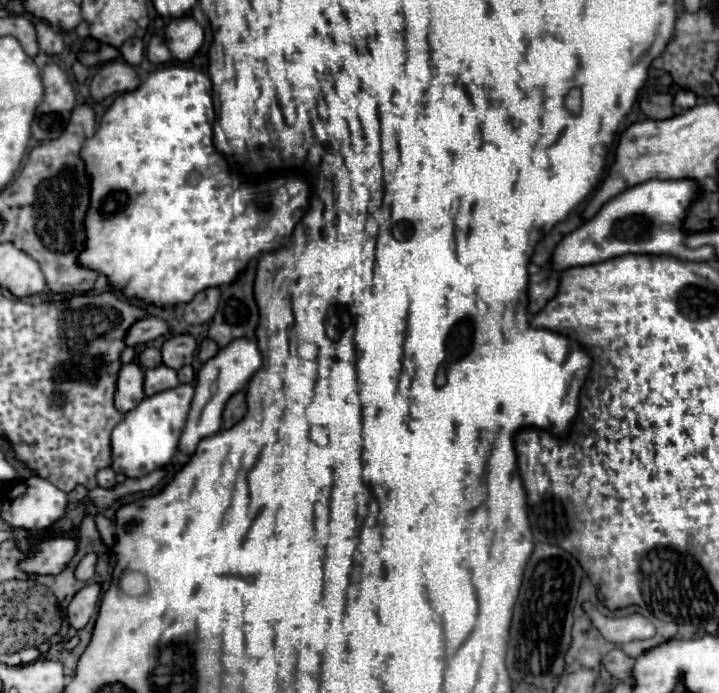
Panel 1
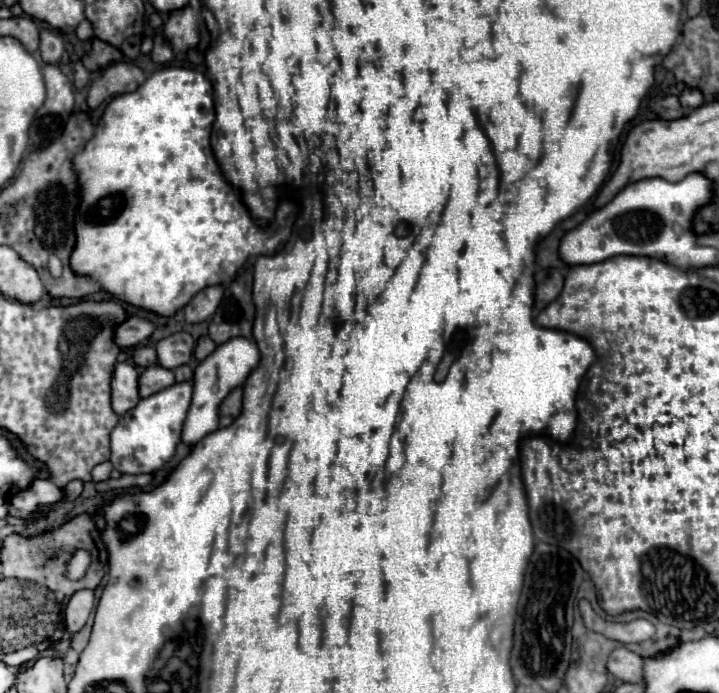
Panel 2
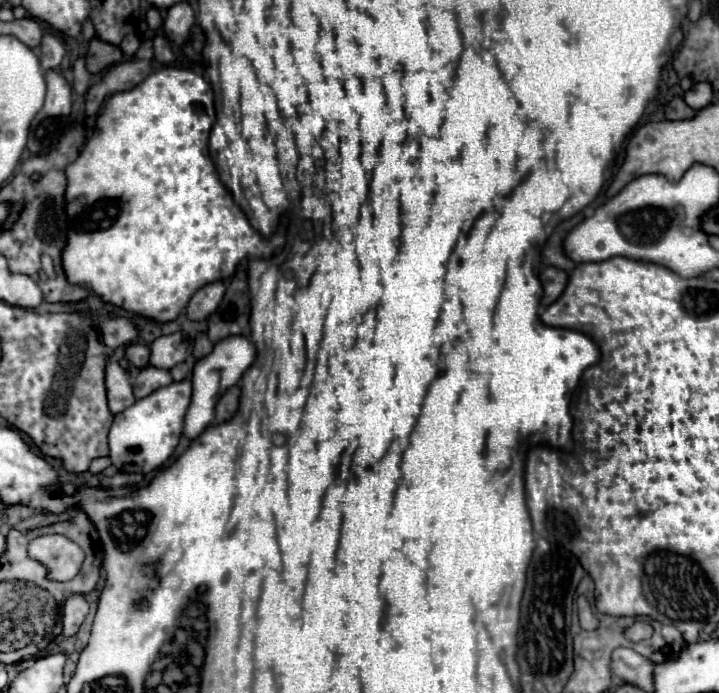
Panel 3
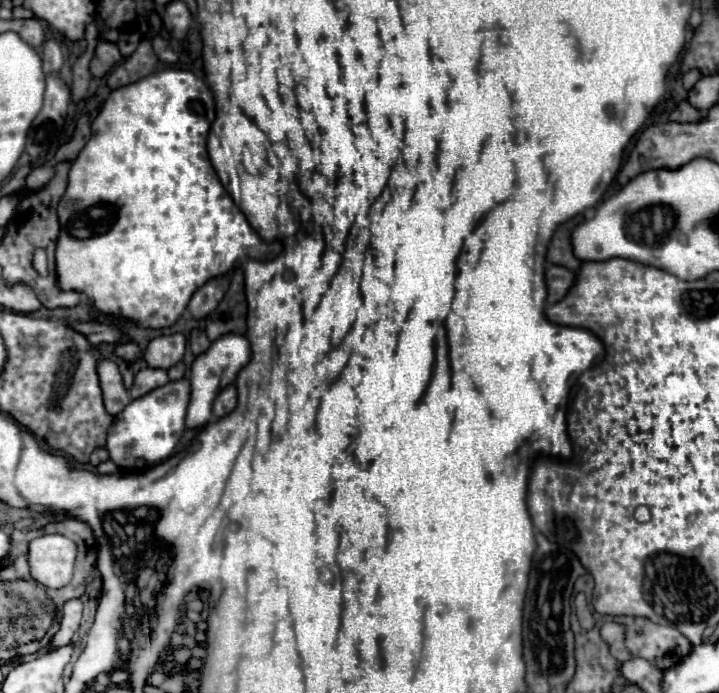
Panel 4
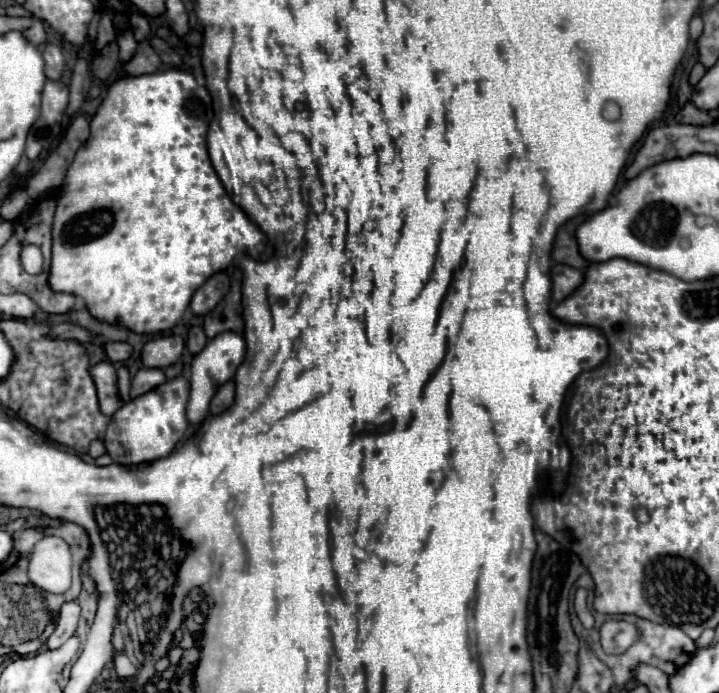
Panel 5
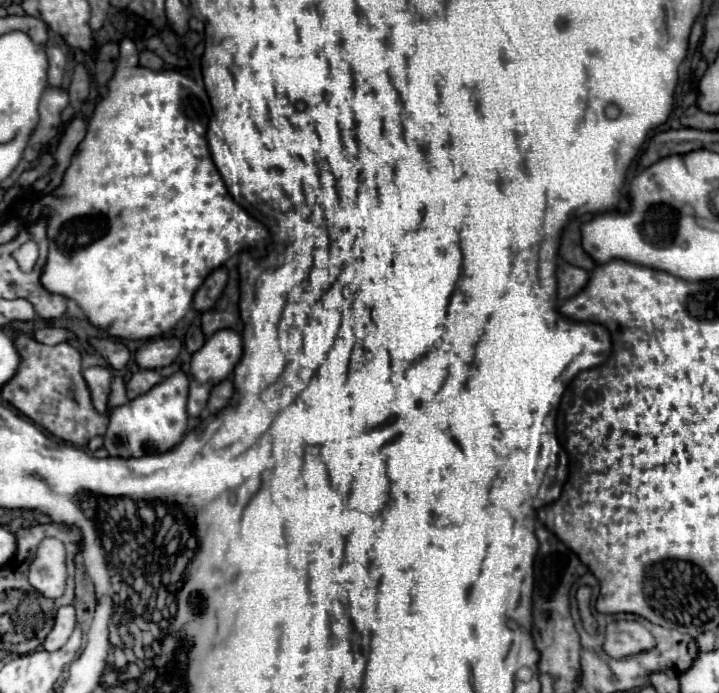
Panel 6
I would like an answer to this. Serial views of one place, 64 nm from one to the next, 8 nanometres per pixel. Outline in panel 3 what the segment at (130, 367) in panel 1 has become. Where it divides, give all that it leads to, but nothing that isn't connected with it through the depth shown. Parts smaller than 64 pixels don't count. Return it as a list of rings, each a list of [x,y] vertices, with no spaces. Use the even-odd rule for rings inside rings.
[[[108,360],[108,368],[104,370],[106,378],[106,392],[108,392],[108,408],[112,414],[122,412],[124,408],[132,406],[134,400],[134,392],[132,392],[132,384],[130,384],[130,376],[126,374],[126,370],[118,364]]]

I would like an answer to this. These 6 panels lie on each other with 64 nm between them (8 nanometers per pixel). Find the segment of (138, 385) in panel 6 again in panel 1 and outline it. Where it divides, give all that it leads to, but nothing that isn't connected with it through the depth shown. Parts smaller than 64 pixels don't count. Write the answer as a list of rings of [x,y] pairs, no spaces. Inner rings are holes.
[[[156,366],[144,372],[144,394],[152,396],[156,392],[164,392],[168,388],[178,386],[178,376],[176,370],[168,366]]]

